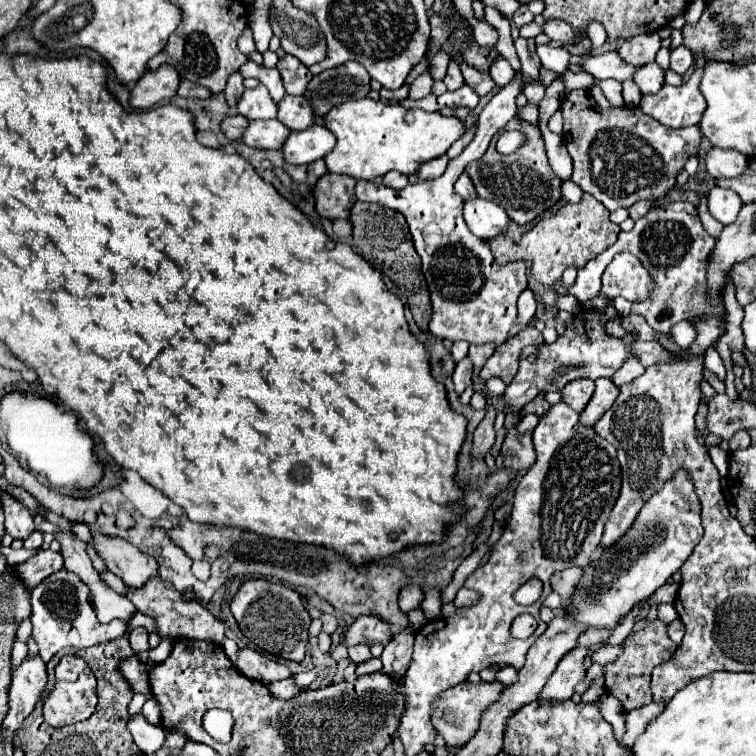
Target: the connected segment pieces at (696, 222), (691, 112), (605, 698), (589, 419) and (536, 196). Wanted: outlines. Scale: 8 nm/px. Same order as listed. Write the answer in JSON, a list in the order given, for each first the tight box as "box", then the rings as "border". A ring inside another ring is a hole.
[{"box":[550,202,716,332],"border":[[[670,202],[652,206],[646,212],[646,216],[642,216],[634,224],[630,232],[620,232],[618,240],[610,248],[606,248],[594,260],[588,260],[586,266],[578,270],[578,278],[570,288],[566,288],[562,280],[556,280],[550,288],[558,296],[572,294],[578,302],[590,300],[598,294],[602,285],[602,272],[612,262],[614,254],[632,252],[636,258],[640,258],[642,266],[652,274],[656,288],[662,288],[662,294],[652,294],[646,298],[646,310],[634,312],[642,314],[656,332],[670,332],[672,324],[680,320],[686,320],[694,314],[712,312],[712,306],[708,304],[706,298],[706,266],[714,242],[716,238],[704,230],[698,212],[690,202]]]},{"box":[640,70,706,128],"border":[[[694,70],[688,82],[682,86],[664,84],[656,94],[644,94],[640,100],[640,110],[656,118],[668,128],[686,128],[700,122],[702,112],[706,110],[704,96],[698,90],[700,70]]]},{"box":[598,692,626,742],"border":[[[604,692],[600,696],[600,700],[598,700],[598,706],[600,706],[602,718],[612,724],[616,738],[622,742],[622,734],[626,732],[626,728],[624,728],[624,716],[626,716],[626,712],[622,710],[622,704],[612,694]]]},{"box":[580,378,620,426],"border":[[[598,378],[594,396],[590,398],[586,410],[580,414],[580,422],[584,426],[594,426],[596,418],[600,418],[606,410],[612,408],[614,398],[620,394],[620,388],[610,378]]]},{"box":[466,118,562,226],"border":[[[512,118],[510,124],[504,130],[522,132],[526,142],[516,152],[512,152],[512,156],[502,156],[502,154],[496,152],[498,136],[494,136],[488,150],[486,150],[486,154],[480,160],[468,164],[466,172],[472,178],[480,198],[498,202],[498,206],[502,206],[506,210],[510,220],[524,226],[524,224],[532,222],[534,218],[538,218],[542,212],[550,210],[556,202],[560,202],[560,198],[562,198],[560,196],[562,178],[558,178],[554,174],[554,170],[550,168],[546,148],[544,148],[544,138],[542,138],[542,134],[536,126],[532,126],[526,120]]]}]

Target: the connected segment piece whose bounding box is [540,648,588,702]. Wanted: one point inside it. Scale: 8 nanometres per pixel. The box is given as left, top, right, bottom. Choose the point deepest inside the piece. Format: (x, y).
(560, 686)

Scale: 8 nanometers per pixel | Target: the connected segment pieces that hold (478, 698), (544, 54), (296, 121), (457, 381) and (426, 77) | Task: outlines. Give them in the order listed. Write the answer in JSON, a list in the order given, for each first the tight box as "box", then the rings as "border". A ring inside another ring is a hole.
[{"box":[432,682,504,748],"border":[[[462,682],[436,698],[436,706],[432,706],[432,726],[436,726],[436,732],[440,736],[444,736],[448,748],[462,748],[476,734],[482,710],[486,710],[492,702],[498,700],[502,688],[504,686],[500,682]]]},{"box":[536,46,570,74],"border":[[[536,46],[537,55],[543,67],[554,71],[557,74],[563,74],[568,70],[568,60],[570,52],[566,48],[552,48],[552,46]]]},{"box":[276,96,314,130],"border":[[[284,96],[278,104],[276,118],[290,130],[306,130],[314,124],[314,112],[306,98],[302,96]]]},{"box":[452,358,472,394],"border":[[[462,358],[458,364],[456,364],[456,370],[452,374],[452,380],[454,380],[454,386],[456,386],[456,392],[462,394],[464,388],[472,382],[472,362],[466,358]]]},{"box":[410,72,432,100],"border":[[[424,72],[422,76],[418,76],[418,80],[412,84],[410,88],[410,98],[412,100],[420,100],[424,96],[428,96],[432,92],[432,78],[428,72]]]}]

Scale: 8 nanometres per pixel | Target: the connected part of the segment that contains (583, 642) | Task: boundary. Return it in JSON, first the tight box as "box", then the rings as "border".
{"box":[577,628,612,647],"border":[[[590,628],[578,639],[577,646],[591,647],[600,642],[604,642],[610,636],[612,630],[607,628]]]}

